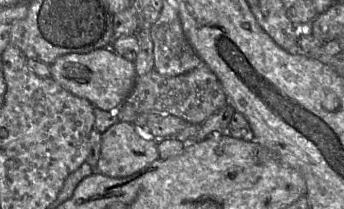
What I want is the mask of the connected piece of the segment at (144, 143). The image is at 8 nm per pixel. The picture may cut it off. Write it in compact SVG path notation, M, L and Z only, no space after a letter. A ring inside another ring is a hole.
M118 121L104 131L95 172L124 178L159 159L157 139L134 123Z

